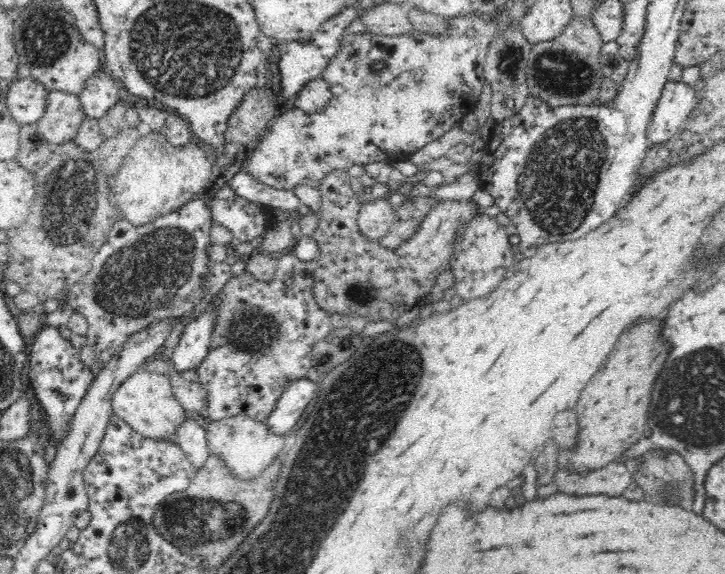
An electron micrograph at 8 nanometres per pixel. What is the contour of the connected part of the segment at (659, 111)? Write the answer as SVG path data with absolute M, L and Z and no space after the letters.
M668 82L663 89L657 105L654 107L646 138L650 145L668 142L676 133L685 130L687 118L695 114L694 108L700 100L696 86L686 85L682 82Z

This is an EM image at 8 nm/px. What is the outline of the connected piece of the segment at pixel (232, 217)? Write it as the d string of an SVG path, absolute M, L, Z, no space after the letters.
M224 175L223 179L217 195L213 199L207 200L213 222L228 228L237 242L248 242L262 237L269 227L265 222L265 212L270 203L261 206L239 198L230 189L226 181L227 175Z

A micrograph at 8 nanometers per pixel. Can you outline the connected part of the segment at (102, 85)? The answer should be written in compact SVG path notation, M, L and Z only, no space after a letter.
M104 69L88 78L77 95L86 117L100 119L112 105L119 102L115 81Z

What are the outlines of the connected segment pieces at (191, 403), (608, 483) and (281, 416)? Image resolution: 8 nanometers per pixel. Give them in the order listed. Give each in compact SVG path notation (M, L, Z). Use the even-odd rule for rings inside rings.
M173 369L168 373L168 377L176 402L188 413L202 417L205 410L205 390L199 381Z
M615 462L600 472L592 472L590 476L568 476L564 470L560 470L556 480L562 492L566 494L582 492L582 494L608 494L608 496L618 496L632 482L630 472L622 464Z
M312 376L288 383L275 409L265 421L270 431L277 435L286 435L294 430L317 389L317 378Z

